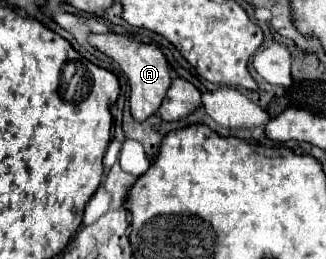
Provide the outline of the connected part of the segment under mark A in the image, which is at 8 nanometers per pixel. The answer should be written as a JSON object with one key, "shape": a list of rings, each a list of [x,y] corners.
{"shape":[[[113,32],[111,34],[91,34],[89,42],[97,50],[101,50],[109,58],[113,58],[121,66],[121,70],[127,74],[127,80],[129,80],[129,86],[131,86],[129,102],[131,102],[133,118],[137,122],[145,122],[149,116],[157,114],[161,102],[165,100],[165,94],[167,94],[171,82],[175,80],[175,76],[173,76],[175,72],[173,72],[171,64],[167,62],[165,54],[151,44],[143,44],[143,42],[137,42],[133,38],[113,34]]]}

